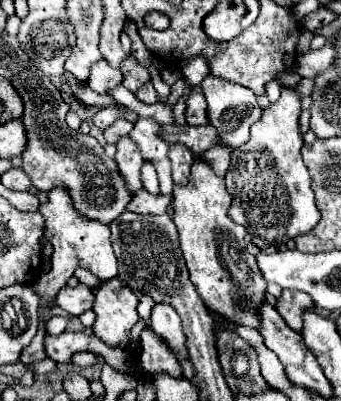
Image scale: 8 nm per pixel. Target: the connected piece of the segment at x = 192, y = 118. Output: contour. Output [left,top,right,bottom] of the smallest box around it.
[186,89,208,125]

